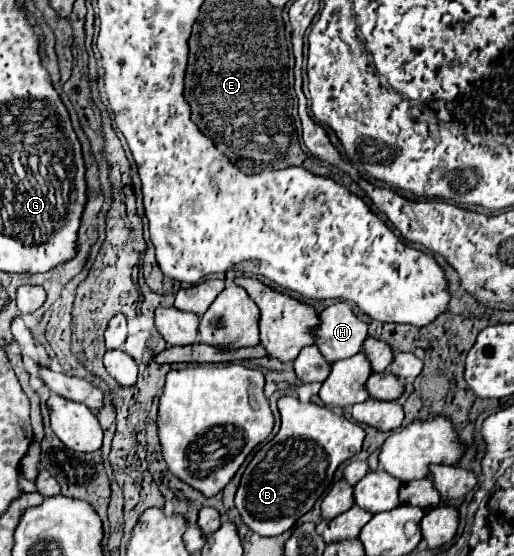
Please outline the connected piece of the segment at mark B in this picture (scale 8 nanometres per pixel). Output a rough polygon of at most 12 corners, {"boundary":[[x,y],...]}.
{"boundary":[[282,396],[236,492],[260,536],[290,530],[364,430]]}

